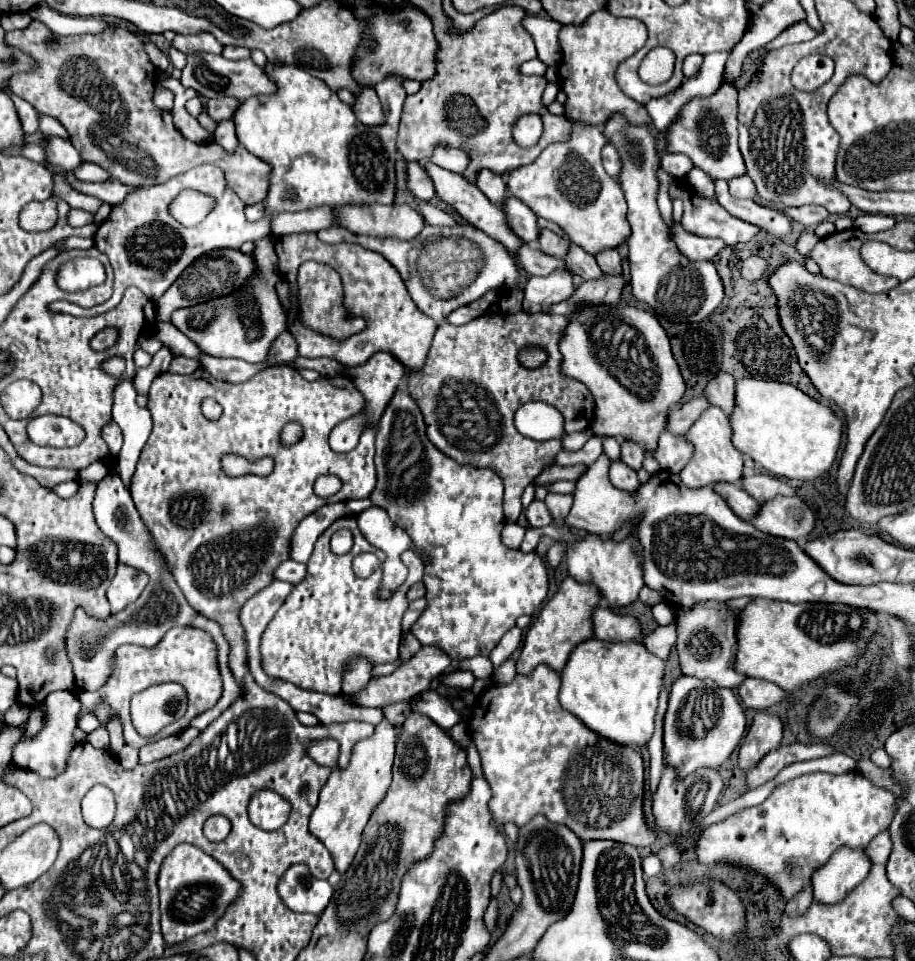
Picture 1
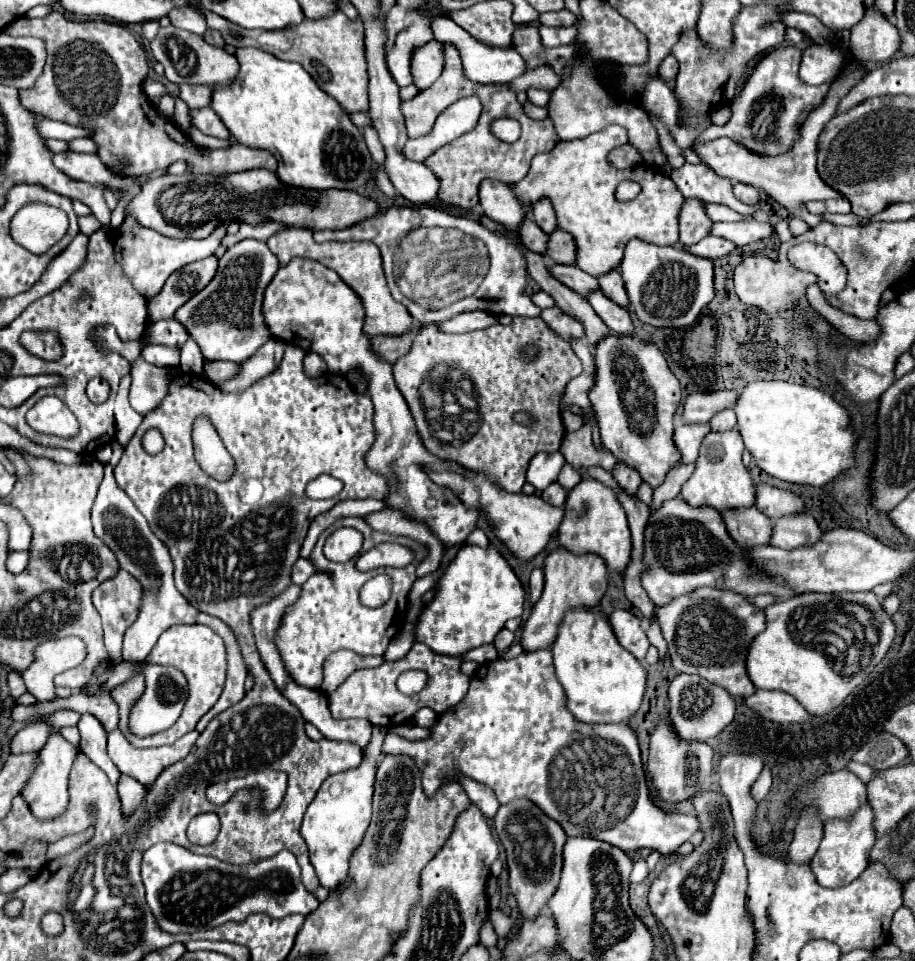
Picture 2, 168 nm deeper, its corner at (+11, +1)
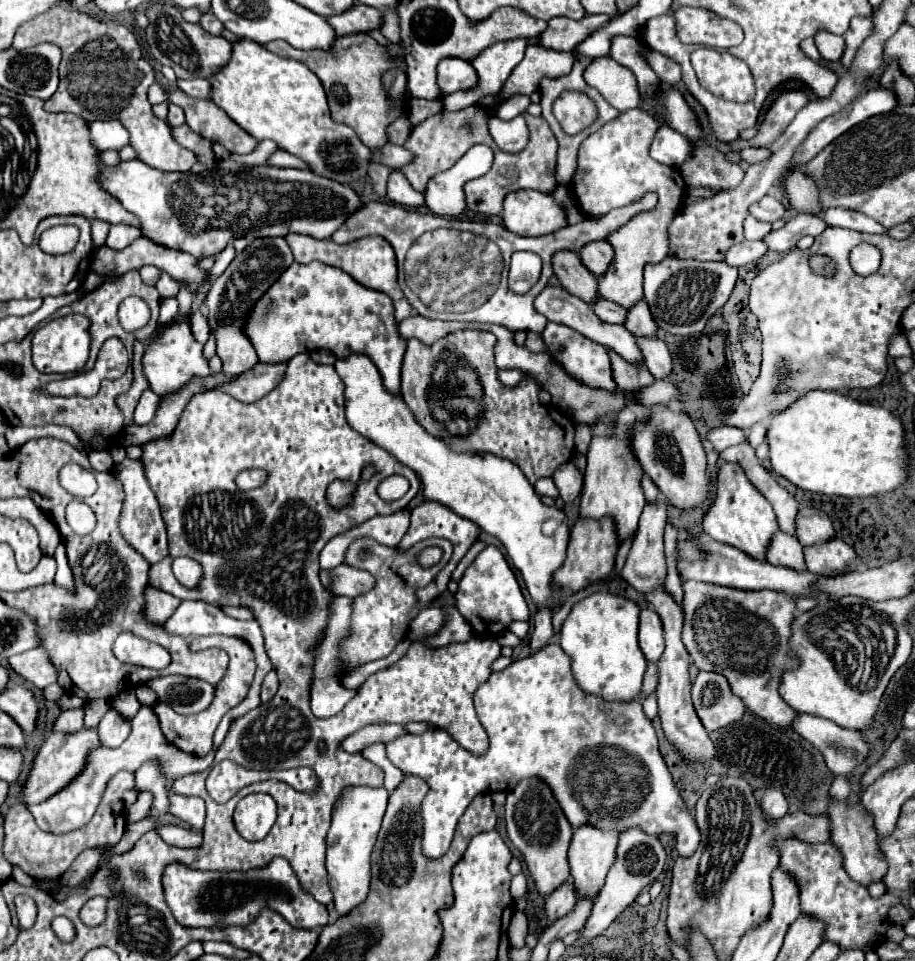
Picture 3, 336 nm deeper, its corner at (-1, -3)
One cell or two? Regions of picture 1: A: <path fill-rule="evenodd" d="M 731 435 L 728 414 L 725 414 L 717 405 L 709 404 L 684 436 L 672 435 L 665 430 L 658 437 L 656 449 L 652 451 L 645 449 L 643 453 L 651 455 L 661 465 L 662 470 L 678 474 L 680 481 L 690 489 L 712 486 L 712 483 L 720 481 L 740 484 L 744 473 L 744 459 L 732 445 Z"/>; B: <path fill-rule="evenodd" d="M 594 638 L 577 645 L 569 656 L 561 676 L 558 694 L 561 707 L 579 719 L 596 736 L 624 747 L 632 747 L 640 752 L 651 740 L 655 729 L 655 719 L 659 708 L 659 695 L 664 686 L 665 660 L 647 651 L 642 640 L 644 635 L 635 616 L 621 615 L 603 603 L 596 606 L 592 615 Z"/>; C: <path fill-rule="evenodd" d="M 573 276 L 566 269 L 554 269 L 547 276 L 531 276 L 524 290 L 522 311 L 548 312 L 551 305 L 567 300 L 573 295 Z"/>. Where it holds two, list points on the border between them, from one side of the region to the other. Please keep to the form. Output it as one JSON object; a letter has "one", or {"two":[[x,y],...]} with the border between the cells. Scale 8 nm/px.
{"A":{"two":[[684,436],[684,439],[691,446],[691,455],[678,474]]},"B":{"two":[[594,638],[606,641],[637,639],[641,642]]},"C":"one"}

